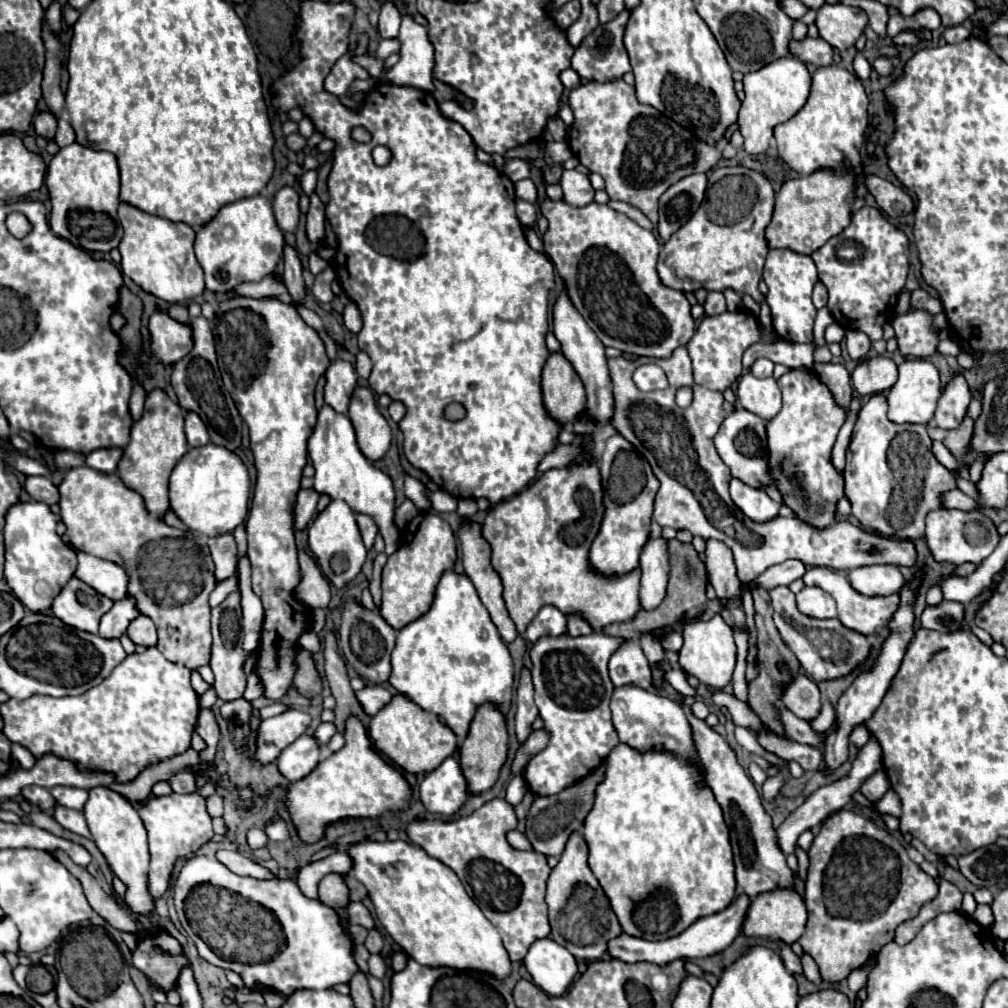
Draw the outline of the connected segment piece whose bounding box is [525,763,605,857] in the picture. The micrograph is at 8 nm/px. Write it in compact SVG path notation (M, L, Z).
M605 763L599 769L591 771L587 777L583 777L581 781L577 781L575 785L563 789L561 793L551 795L551 797L537 797L533 801L531 811L527 815L525 835L531 841L535 851L539 851L543 855L553 855L553 857L559 857L563 853L569 835L581 829L587 813L591 811L591 805L595 801L595 789L597 789L599 781L603 781L603 769L605 769Z

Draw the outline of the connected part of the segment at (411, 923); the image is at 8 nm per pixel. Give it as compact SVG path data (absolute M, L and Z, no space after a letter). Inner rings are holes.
M365 839L351 845L347 853L353 859L351 875L359 879L369 891L381 925L395 939L395 943L401 945L401 949L407 951L407 955L411 955L415 961L427 967L451 967L459 971L473 969L479 973L489 973L499 981L511 975L511 961L497 929L489 923L479 905L467 895L463 883L451 869L447 869L447 865L429 857L421 847L407 841L373 843Z

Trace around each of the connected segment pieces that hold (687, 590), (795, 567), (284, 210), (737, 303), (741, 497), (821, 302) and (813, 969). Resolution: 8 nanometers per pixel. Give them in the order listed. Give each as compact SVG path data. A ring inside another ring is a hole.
M671 539L669 541L669 561L671 561L671 573L669 573L667 597L663 599L663 603L657 609L653 609L653 611L641 609L637 613L637 617L633 621L629 621L629 623L613 623L613 625L605 627L607 635L637 639L641 633L651 633L651 631L655 631L659 627L673 627L673 625L677 625L679 617L683 617L683 613L695 611L707 601L707 595L705 595L707 571L705 571L705 563L697 557L693 545L691 543L681 543L677 539Z
M791 559L791 561L785 561L785 563L773 565L771 569L767 569L765 573L761 573L755 581L743 583L741 589L753 591L753 589L757 589L757 587L763 587L763 589L771 591L771 589L775 589L775 587L779 587L779 585L789 585L791 581L801 579L803 573L805 573L805 565L803 565L801 561Z
M281 187L273 199L273 213L277 225L283 231L293 233L299 221L299 193L293 187Z
M725 289L723 295L725 295L725 299L727 299L727 309L729 309L729 311L737 311L737 309L743 307L743 303L741 303L741 295L739 295L737 291L733 291L733 289Z
M731 479L731 499L751 521L771 521L779 515L781 503L775 503L763 489L753 489L739 479Z
M821 281L813 289L813 303L815 303L817 309L821 309L821 307L827 305L827 289L825 289L825 285Z
M803 955L801 963L803 963L803 971L805 971L805 977L807 977L811 983L819 985L819 983L821 983L821 975L819 975L817 963L815 963L815 961L813 961L809 955Z

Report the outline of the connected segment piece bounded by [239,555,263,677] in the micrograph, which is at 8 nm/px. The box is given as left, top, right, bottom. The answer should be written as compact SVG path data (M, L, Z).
M249 557L239 559L239 587L241 587L241 607L243 607L243 651L247 653L247 661L243 665L243 673L249 677L255 667L255 651L259 647L259 633L263 623L263 605L261 599L251 589L251 563Z

